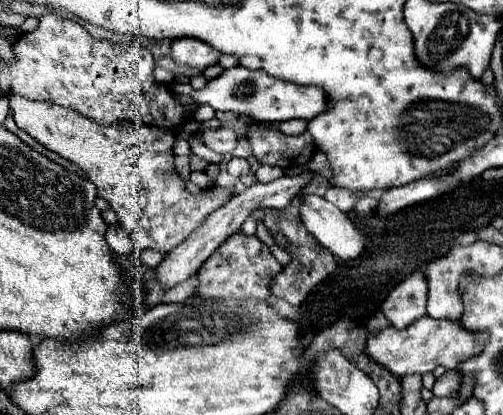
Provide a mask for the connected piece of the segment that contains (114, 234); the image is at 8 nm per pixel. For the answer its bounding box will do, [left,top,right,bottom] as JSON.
[106,228,136,256]

